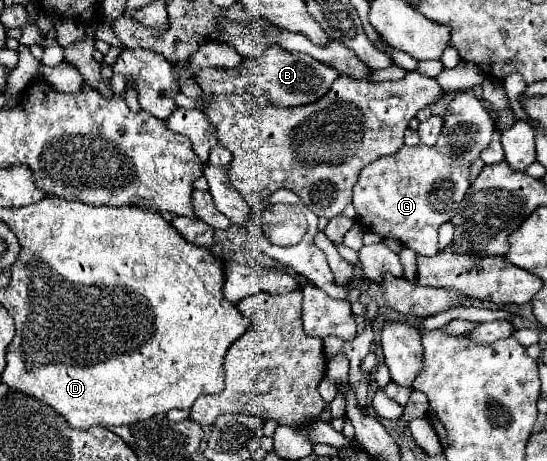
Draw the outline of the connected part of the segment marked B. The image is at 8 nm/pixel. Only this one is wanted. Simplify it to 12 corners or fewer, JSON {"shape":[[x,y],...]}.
{"shape":[[279,46],[235,70],[201,70],[211,94],[263,94],[311,104],[337,70]]}

